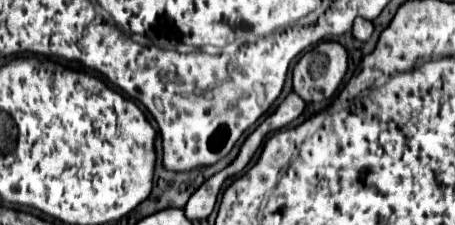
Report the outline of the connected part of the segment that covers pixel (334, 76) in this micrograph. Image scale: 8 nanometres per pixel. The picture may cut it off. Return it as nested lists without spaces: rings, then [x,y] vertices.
[[[322,41],[294,67],[294,91],[306,101],[330,99],[348,69],[348,53],[338,41]]]

